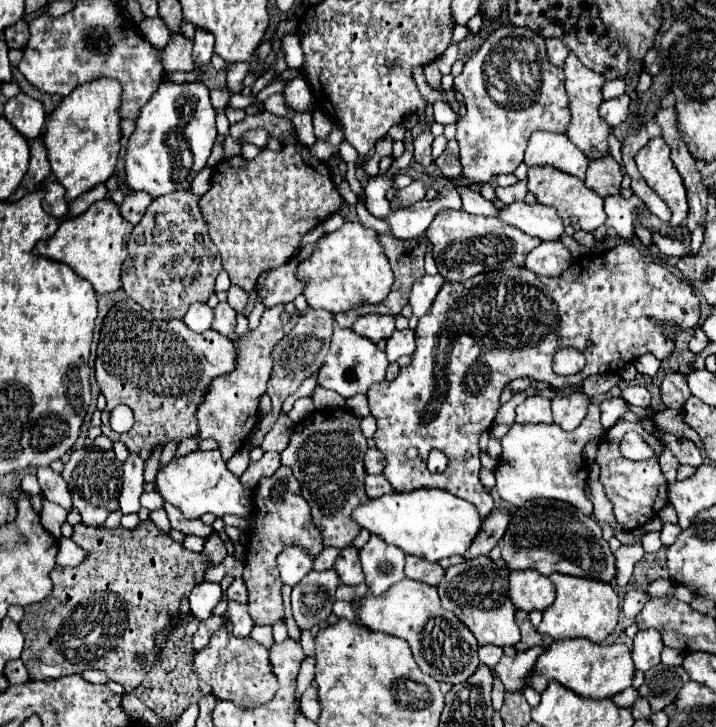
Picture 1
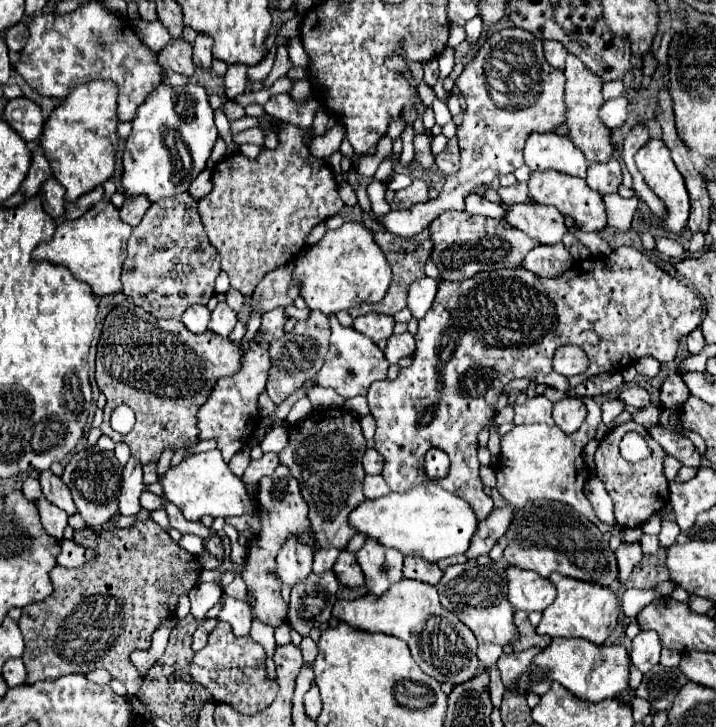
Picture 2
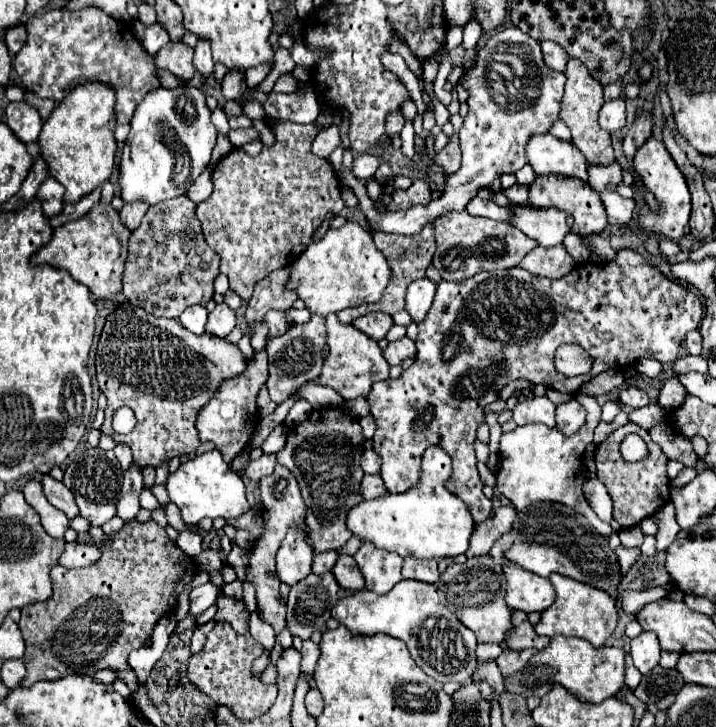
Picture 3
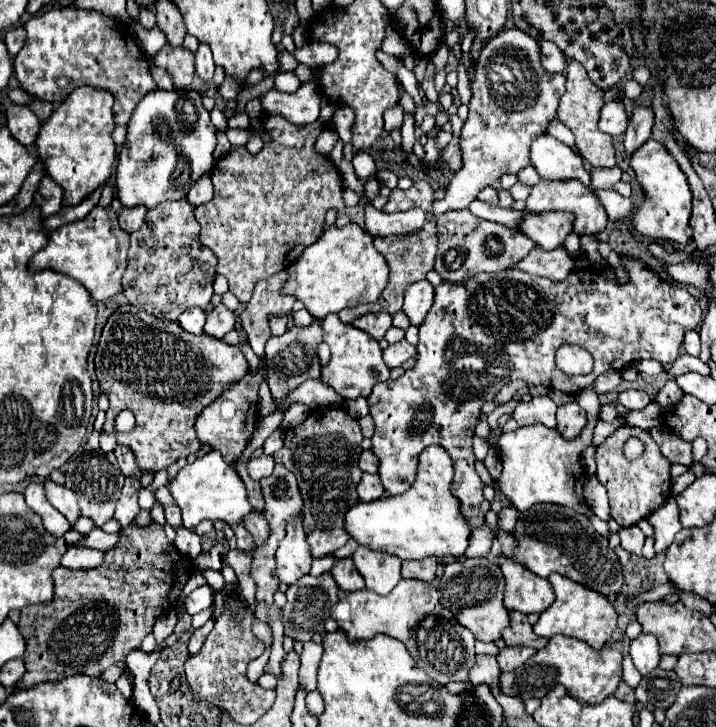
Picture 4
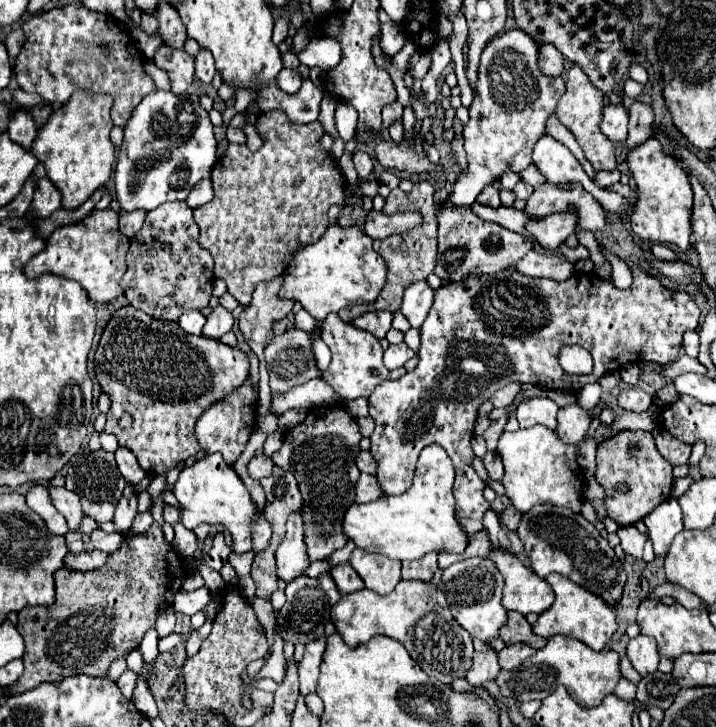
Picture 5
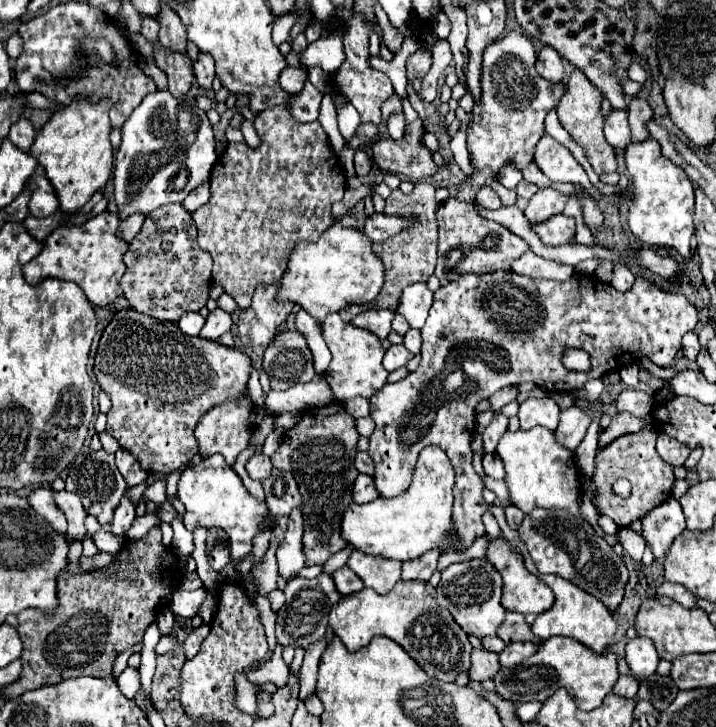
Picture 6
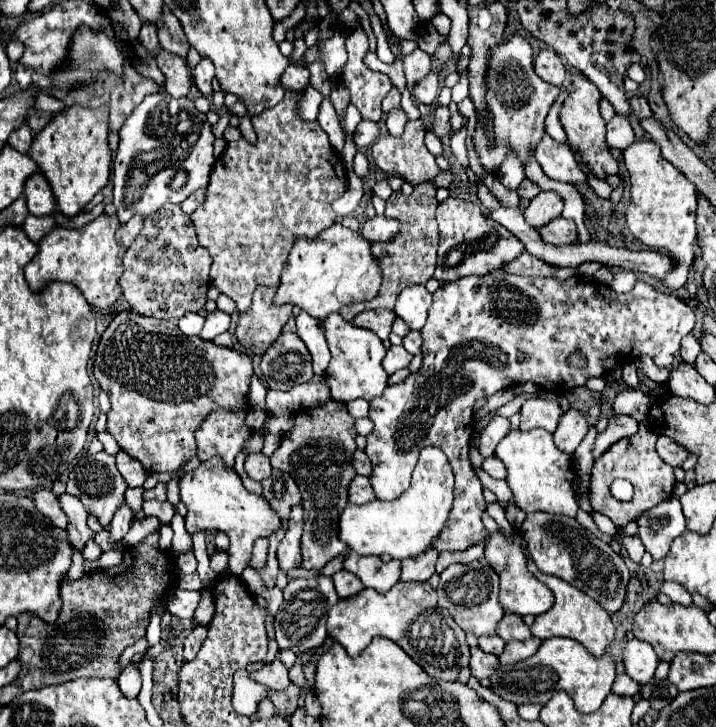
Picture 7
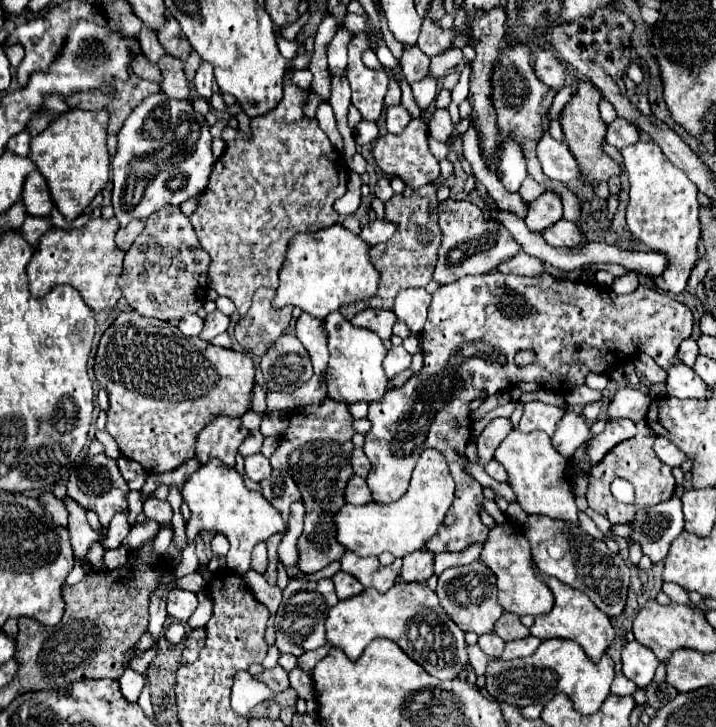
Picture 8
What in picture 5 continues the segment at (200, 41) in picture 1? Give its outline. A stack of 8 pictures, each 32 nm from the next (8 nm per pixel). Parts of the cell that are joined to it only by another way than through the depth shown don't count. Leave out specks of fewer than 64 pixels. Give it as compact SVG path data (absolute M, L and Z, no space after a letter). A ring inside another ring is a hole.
M200 48L200 52L196 54L196 76L210 84L212 76L214 76L216 68L214 68L214 60L212 60L212 52L208 52L206 48Z

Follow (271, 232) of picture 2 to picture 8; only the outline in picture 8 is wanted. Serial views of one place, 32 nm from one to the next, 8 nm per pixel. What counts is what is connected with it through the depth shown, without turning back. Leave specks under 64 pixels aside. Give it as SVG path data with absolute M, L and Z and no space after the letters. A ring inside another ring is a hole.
M284 80L284 98L280 104L268 114L252 118L250 126L254 138L250 140L240 136L232 140L232 144L226 144L224 154L214 164L208 188L204 190L198 208L190 216L200 246L212 258L208 272L210 288L214 288L220 296L228 296L236 304L240 316L248 312L256 288L278 288L278 274L286 260L288 244L296 234L314 234L338 222L338 214L332 204L346 194L346 162L344 156L330 144L318 122L304 118L304 100L306 90L300 90Z

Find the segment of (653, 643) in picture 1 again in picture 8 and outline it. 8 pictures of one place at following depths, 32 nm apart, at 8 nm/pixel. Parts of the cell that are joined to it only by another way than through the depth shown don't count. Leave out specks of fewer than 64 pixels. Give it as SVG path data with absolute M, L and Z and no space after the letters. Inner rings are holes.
M632 640L622 650L622 672L626 678L630 678L638 688L644 688L656 672L658 658L650 648L640 644L638 640Z

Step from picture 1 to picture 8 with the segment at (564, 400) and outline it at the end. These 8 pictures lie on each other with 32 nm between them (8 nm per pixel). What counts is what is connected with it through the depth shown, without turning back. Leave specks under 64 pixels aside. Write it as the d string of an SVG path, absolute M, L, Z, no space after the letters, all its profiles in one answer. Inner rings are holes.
M568 410L564 412L564 416L560 418L556 432L552 434L552 444L558 452L562 452L564 456L572 458L572 454L576 452L576 448L590 436L590 426L586 424L584 416Z

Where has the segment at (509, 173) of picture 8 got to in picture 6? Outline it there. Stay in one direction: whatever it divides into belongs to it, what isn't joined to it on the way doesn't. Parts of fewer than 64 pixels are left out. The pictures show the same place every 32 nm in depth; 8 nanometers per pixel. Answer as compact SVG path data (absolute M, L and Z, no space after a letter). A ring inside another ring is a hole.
M508 166L508 168L504 168L504 172L500 172L500 178L498 178L498 182L502 184L502 186L506 186L506 188L516 188L516 184L522 180L522 172L520 170L516 170L516 168L512 168L512 166Z

